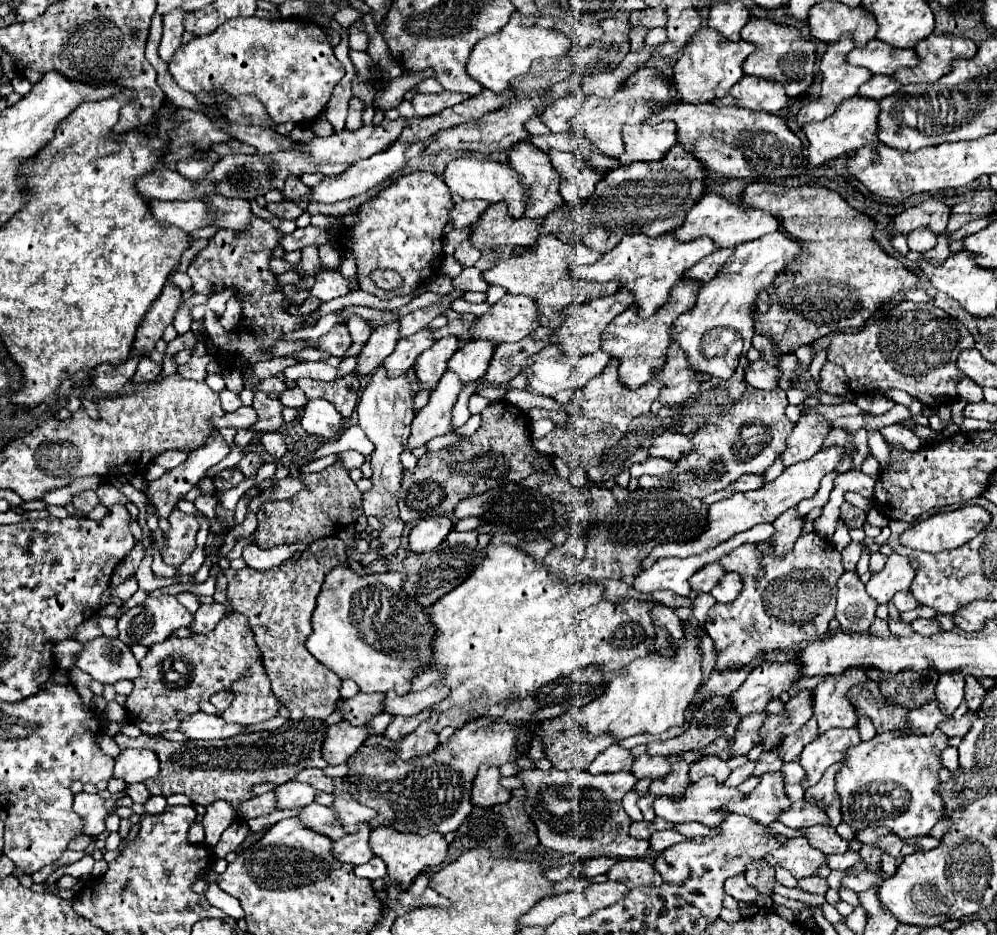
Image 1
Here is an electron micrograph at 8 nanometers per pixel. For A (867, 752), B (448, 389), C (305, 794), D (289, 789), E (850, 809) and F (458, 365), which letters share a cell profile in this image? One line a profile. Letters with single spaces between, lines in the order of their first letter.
A E
B
C D
F

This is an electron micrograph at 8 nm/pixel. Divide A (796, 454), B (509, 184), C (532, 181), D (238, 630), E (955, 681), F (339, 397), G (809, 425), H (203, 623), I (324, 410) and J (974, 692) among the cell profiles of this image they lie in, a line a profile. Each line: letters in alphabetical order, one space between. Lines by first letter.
A G
B
C
D
E
F
H
I
J

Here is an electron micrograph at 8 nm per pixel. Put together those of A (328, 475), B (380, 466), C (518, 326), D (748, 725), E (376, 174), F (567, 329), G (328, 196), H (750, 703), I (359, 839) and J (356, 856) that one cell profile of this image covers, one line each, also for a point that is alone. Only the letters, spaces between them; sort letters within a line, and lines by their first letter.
A
B
C
D
E G
F
H
I J

